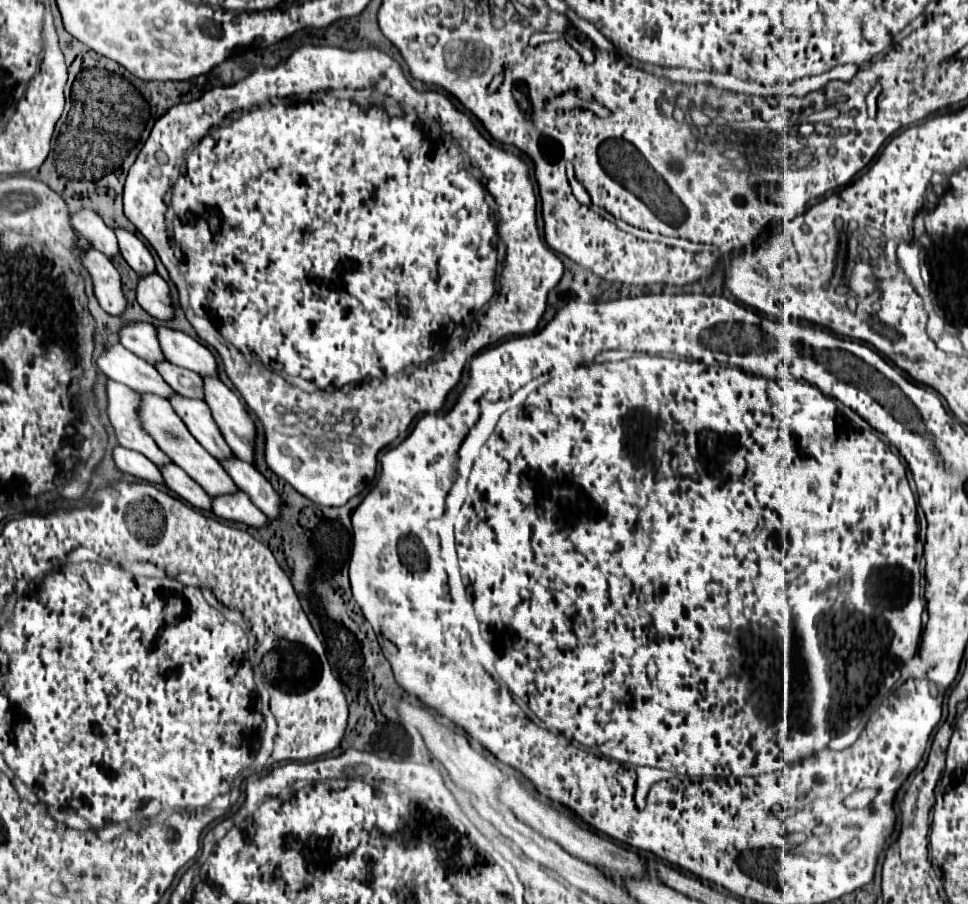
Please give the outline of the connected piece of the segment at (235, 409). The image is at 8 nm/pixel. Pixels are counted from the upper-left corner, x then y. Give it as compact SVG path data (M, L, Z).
M205 377L205 403L209 405L215 423L235 457L247 463L255 461L257 427L239 397L215 377Z

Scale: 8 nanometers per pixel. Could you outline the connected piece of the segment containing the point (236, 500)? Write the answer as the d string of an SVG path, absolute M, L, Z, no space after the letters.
M237 491L235 495L227 497L213 497L213 513L221 519L243 523L255 529L263 529L269 521L267 515L261 513L243 491Z

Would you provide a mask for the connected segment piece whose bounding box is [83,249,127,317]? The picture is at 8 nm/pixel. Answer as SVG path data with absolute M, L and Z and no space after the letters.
M89 249L87 253L83 253L83 265L89 269L89 273L93 277L93 287L95 287L99 305L109 315L121 317L127 309L127 299L121 289L119 271L97 249Z

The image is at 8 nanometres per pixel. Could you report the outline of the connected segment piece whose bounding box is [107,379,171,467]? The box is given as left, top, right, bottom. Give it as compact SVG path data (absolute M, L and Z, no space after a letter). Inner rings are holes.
M111 379L107 381L107 395L109 395L107 415L115 429L119 445L145 455L157 467L171 463L171 459L155 445L153 437L149 433L145 433L145 429L141 425L141 419L139 419L141 395Z

